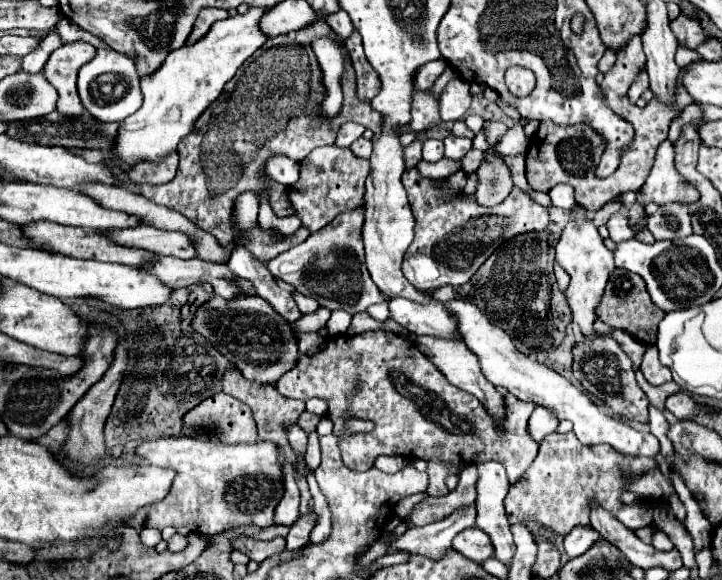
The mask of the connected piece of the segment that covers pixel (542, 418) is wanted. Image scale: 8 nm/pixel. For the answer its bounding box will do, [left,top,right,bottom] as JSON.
[528,406,560,444]

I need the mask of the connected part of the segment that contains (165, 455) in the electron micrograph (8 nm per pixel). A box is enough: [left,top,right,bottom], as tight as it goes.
[136,438,282,534]

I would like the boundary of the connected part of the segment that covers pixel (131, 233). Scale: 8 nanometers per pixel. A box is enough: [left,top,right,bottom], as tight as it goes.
[102,224,194,258]

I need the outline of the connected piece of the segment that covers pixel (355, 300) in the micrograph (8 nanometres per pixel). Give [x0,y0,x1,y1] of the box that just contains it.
[266,206,386,314]

